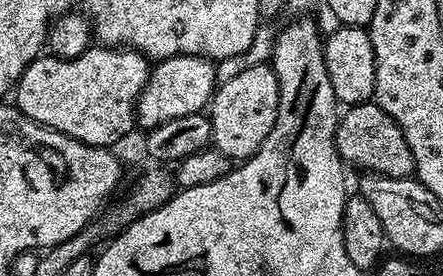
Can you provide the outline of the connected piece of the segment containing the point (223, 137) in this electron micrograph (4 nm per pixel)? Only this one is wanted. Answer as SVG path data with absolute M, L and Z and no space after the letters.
M273 65L246 68L228 83L219 85L210 99L208 117L213 149L224 152L231 160L251 158L264 144L268 132L278 119L280 88Z

